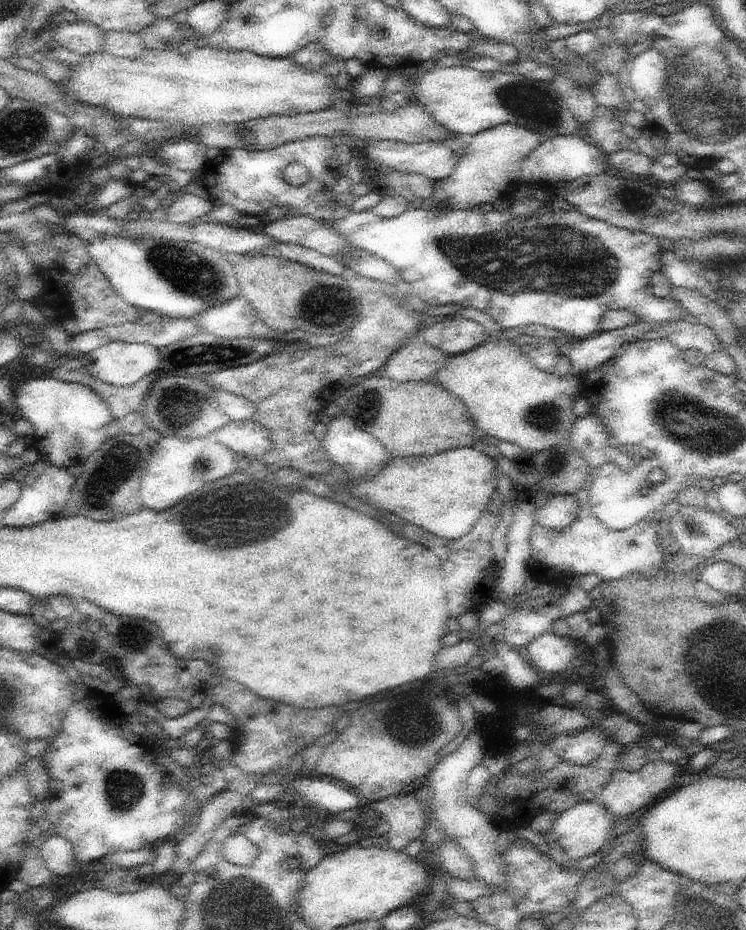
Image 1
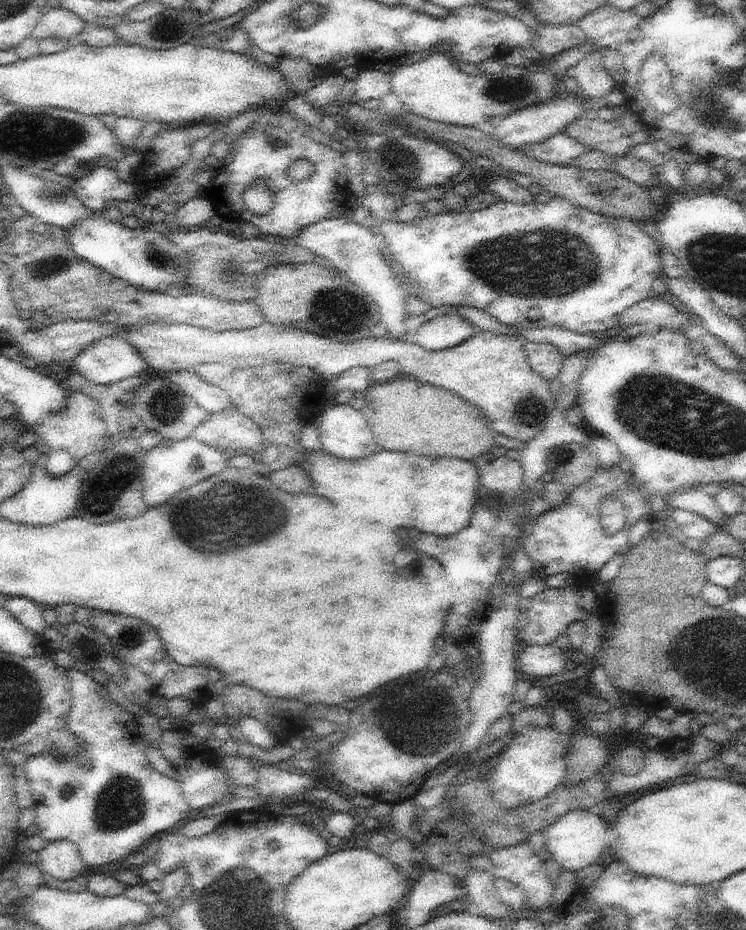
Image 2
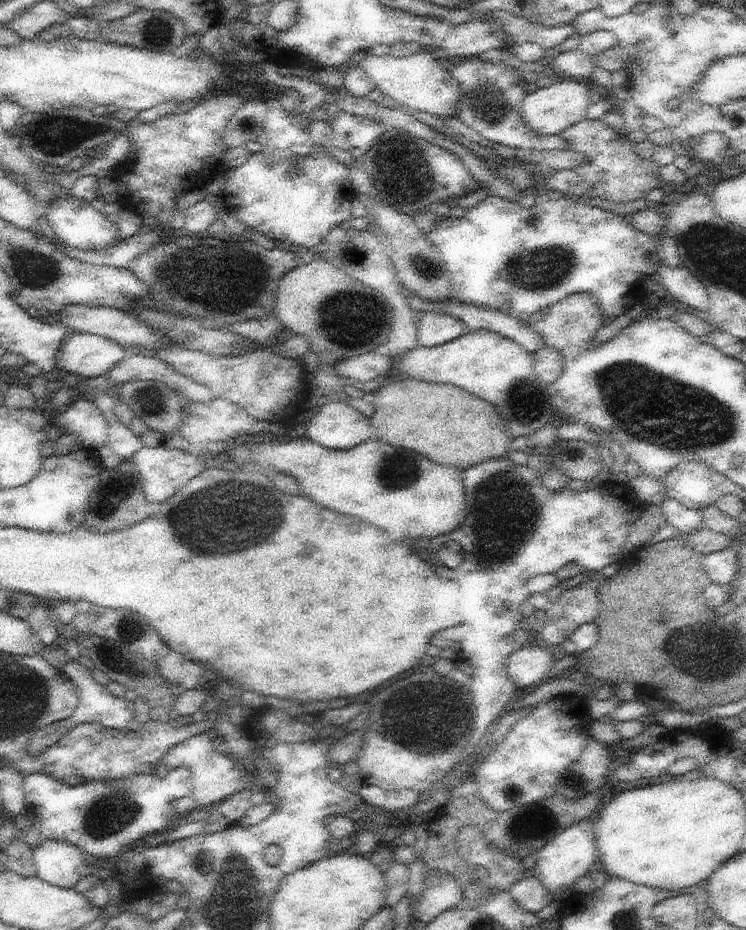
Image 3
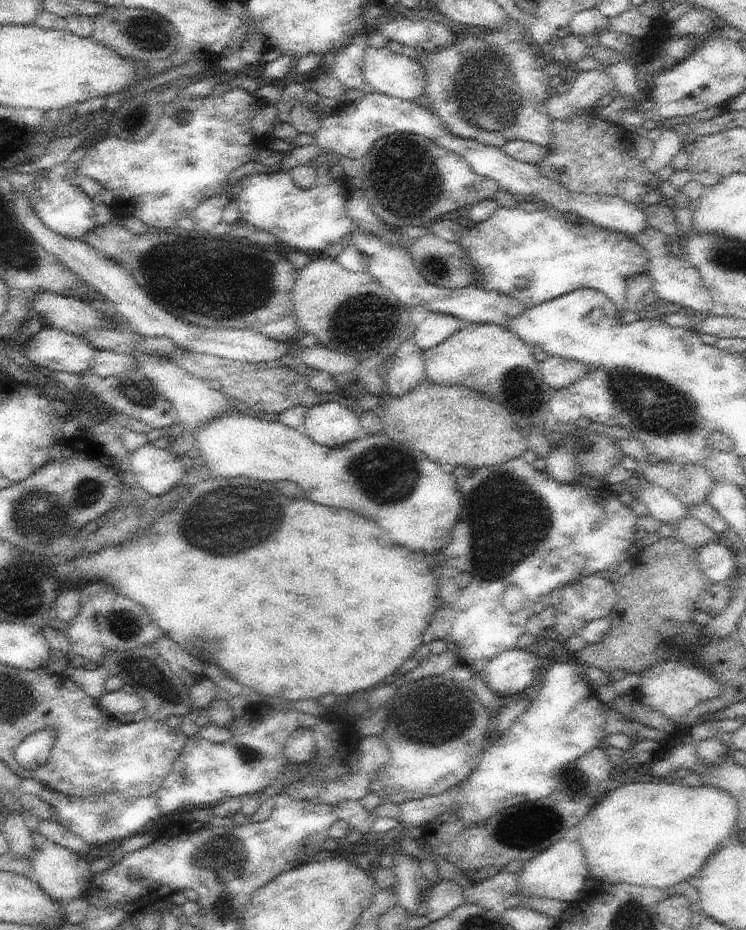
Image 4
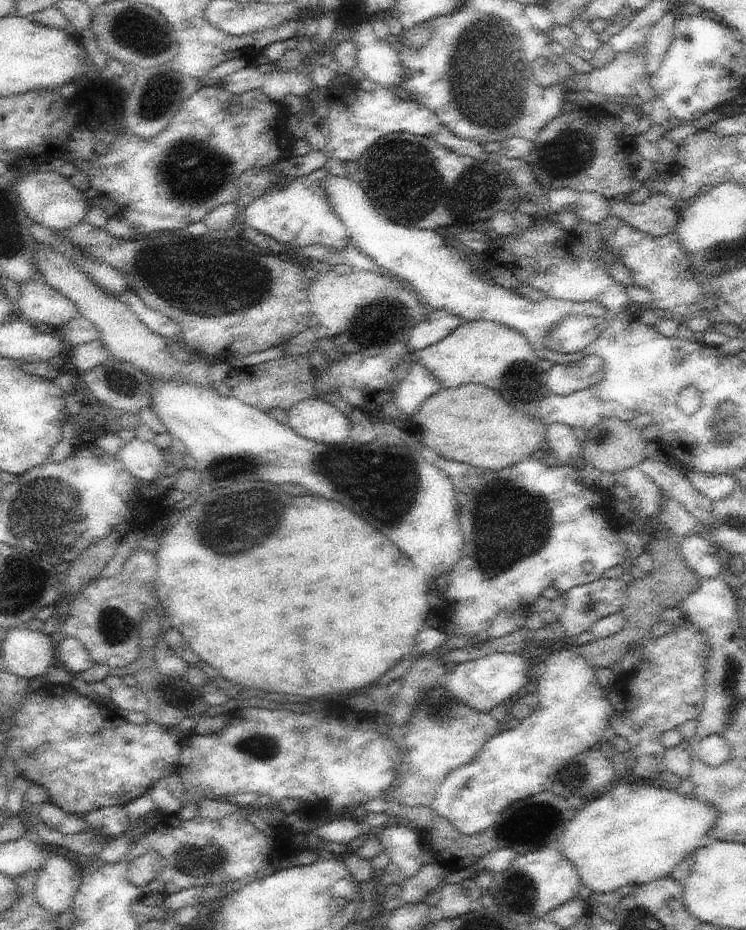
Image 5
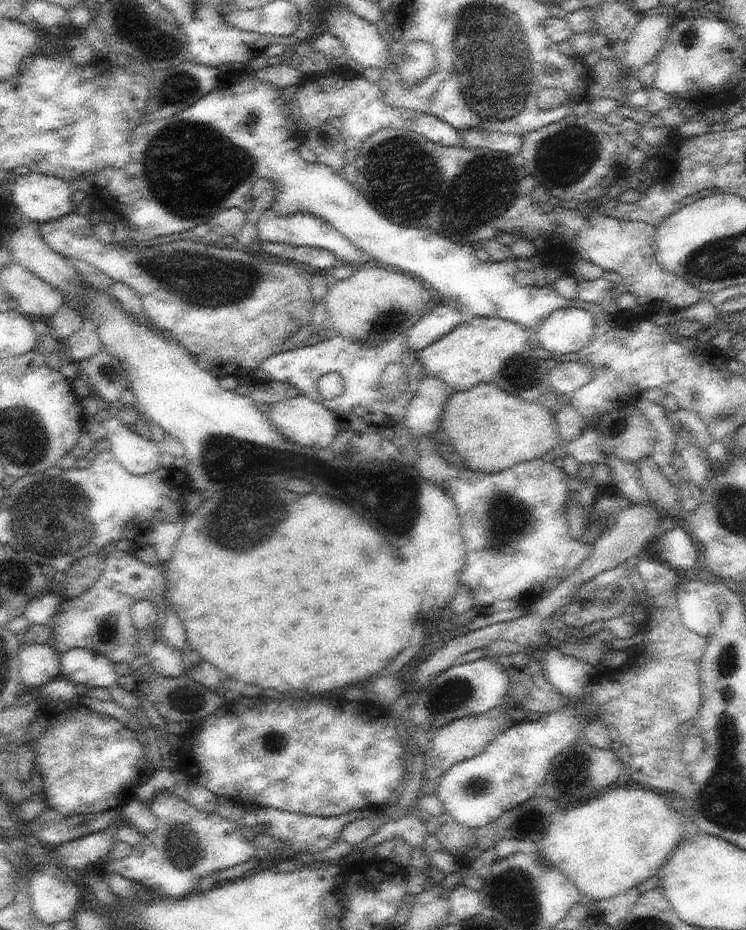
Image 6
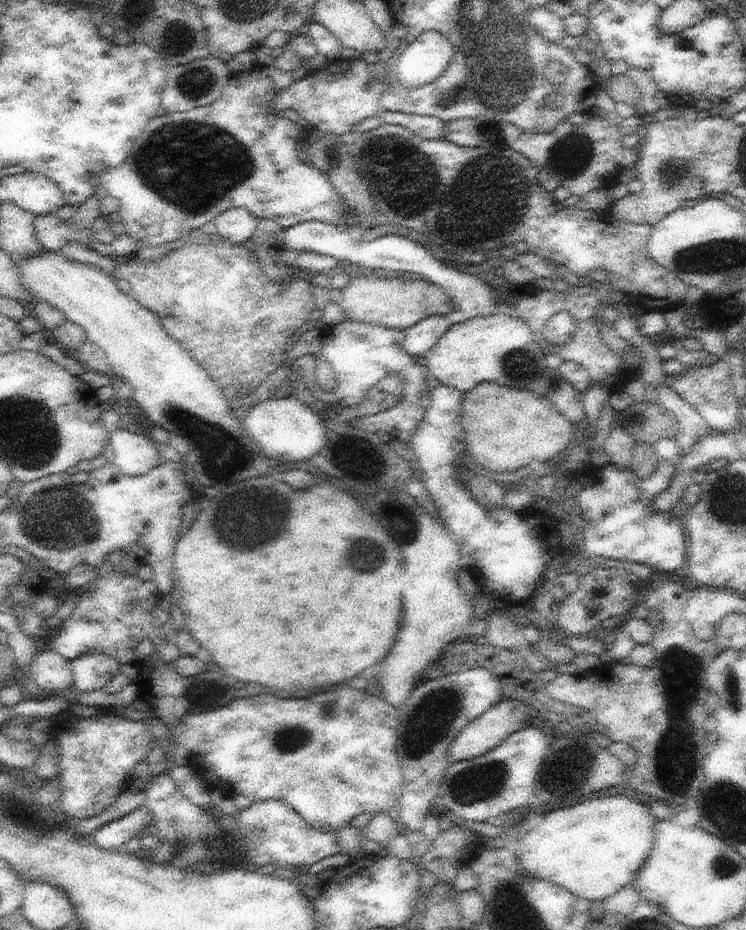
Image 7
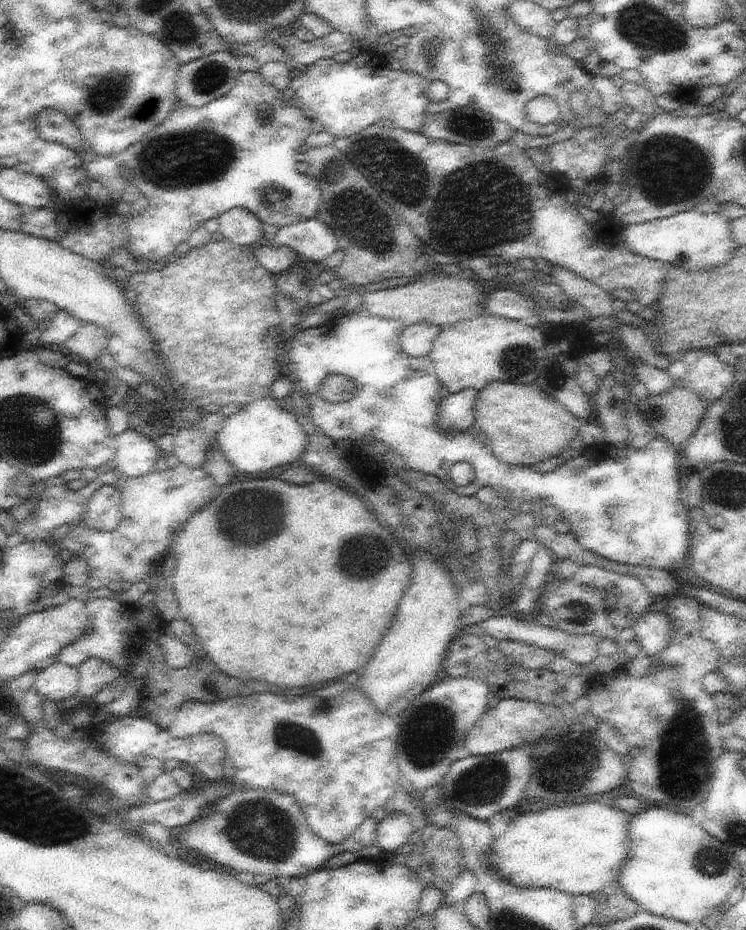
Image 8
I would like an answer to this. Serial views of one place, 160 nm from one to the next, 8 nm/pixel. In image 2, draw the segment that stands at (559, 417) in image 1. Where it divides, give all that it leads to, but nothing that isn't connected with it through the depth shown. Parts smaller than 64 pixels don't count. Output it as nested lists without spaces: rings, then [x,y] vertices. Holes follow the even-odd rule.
[[[268,322],[250,330],[228,332],[186,324],[140,324],[128,327],[123,338],[138,348],[149,369],[166,374],[193,371],[199,363],[246,369],[280,362],[306,366],[323,381],[333,380],[354,367],[372,368],[378,363],[394,361],[407,377],[454,391],[481,408],[496,434],[517,438],[524,443],[541,433],[556,406],[557,394],[550,391],[549,380],[532,370],[522,340],[492,331],[476,330],[474,336],[462,344],[441,351],[428,350],[412,338],[396,340],[377,334],[347,343]]]

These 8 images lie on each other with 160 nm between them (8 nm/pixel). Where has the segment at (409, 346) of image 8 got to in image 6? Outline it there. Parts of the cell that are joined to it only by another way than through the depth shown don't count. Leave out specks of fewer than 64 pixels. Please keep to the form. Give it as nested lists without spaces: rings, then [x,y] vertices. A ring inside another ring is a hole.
[[[441,303],[432,312],[423,316],[406,333],[411,350],[416,353],[434,344],[462,322],[458,308]]]

